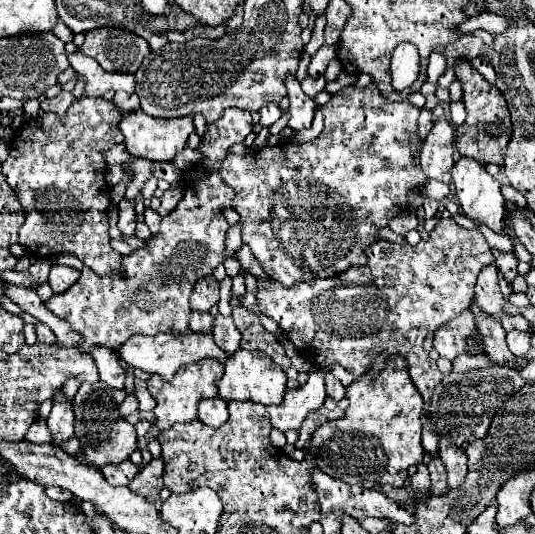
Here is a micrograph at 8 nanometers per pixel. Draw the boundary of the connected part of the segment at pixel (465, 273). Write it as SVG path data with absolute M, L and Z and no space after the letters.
M442 218L438 226L430 232L428 242L420 240L416 246L400 246L394 242L376 242L366 250L366 266L350 268L334 278L316 278L300 282L292 288L276 280L258 282L258 306L260 312L270 316L296 350L306 356L316 368L330 372L334 366L344 368L356 378L364 374L378 374L390 356L402 356L408 364L408 374L418 392L424 398L424 404L430 402L434 386L442 380L438 364L424 352L422 342L438 326L456 318L462 310L468 310L474 296L476 274L492 264L492 250L480 230L466 230L450 218Z

